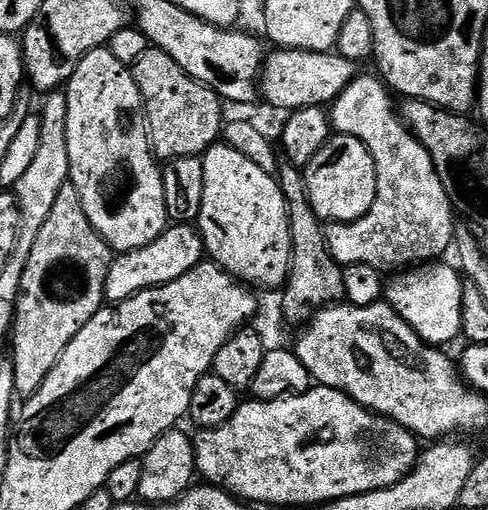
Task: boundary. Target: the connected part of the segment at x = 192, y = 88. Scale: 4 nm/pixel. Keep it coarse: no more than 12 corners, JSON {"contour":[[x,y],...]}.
{"contour":[[152,47],[132,72],[159,162],[223,136],[222,98]]}

